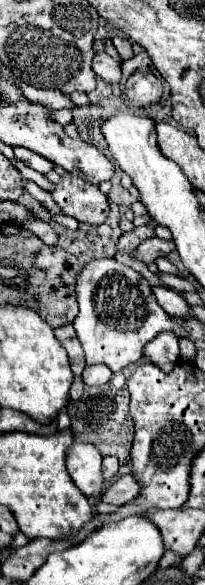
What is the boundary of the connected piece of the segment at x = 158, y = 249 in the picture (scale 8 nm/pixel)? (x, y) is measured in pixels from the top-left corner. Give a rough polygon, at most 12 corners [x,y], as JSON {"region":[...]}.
{"region":[[158,236],[144,240],[136,248],[140,262],[154,262],[176,248],[174,240]]}

